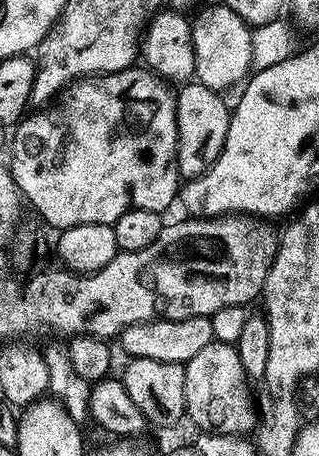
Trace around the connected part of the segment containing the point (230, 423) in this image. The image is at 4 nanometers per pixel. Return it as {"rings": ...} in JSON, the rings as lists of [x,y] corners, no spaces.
{"rings":[[[214,341],[207,345],[207,349],[199,349],[199,353],[195,353],[195,357],[191,357],[191,361],[185,364],[185,413],[188,422],[201,427],[197,429],[205,433],[240,432],[241,406],[245,403],[245,382],[247,376],[243,361],[234,344]]]}

